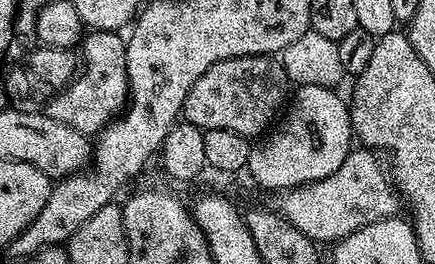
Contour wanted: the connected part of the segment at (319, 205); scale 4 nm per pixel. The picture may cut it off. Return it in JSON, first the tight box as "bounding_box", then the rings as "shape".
{"bounding_box":[279,147,399,243],"shape":[[[364,147],[354,148],[342,166],[331,175],[309,185],[295,186],[280,194],[279,212],[314,243],[336,243],[367,223],[398,216],[399,194],[386,166],[377,162],[378,154]]]}

